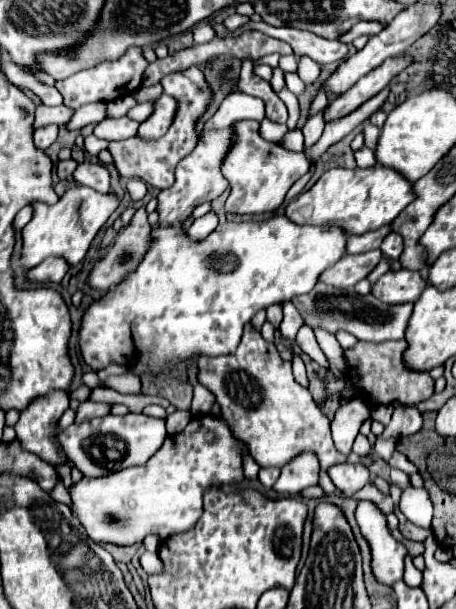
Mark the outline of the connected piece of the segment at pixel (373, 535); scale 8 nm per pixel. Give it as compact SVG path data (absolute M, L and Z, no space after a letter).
M363 500L359 502L355 516L361 526L363 536L371 544L375 578L383 584L393 584L401 580L403 578L403 558L407 550L401 542L397 542L389 534L385 514L373 502Z

